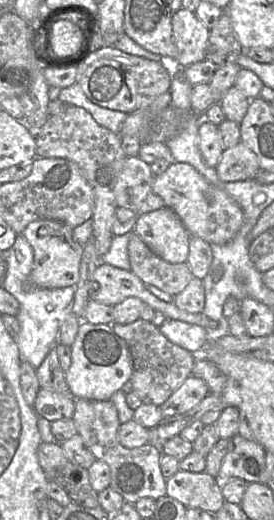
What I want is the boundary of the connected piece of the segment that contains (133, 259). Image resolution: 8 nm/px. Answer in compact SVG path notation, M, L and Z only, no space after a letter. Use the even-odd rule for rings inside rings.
M131 231L129 238L128 258L130 271L144 284L153 285L172 296L183 291L194 277L186 262L165 261L156 255L135 231Z

